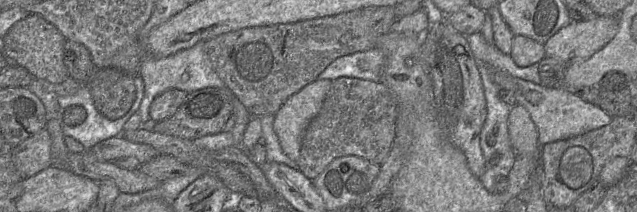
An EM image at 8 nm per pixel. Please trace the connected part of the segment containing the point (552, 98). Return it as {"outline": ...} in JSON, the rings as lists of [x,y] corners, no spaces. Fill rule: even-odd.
{"outline":[[[492,70],[492,77],[500,89],[511,91],[517,104],[522,105],[529,112],[536,125],[541,146],[598,129],[609,124],[612,119],[598,106],[583,101],[575,93],[571,93],[563,87],[544,87],[497,70]]]}

